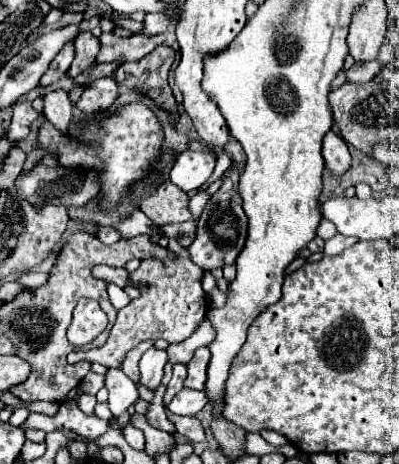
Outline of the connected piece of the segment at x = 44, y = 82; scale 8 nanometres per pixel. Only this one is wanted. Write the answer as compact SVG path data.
M49 68L47 72L42 76L39 86L42 88L47 87L50 84L58 82L60 79L65 77L67 75L67 72L60 73L58 70Z

